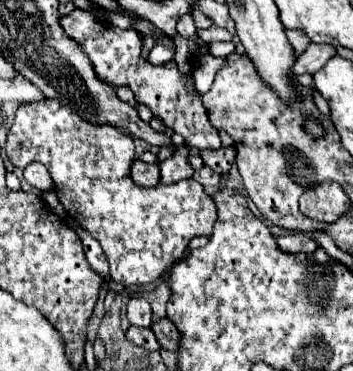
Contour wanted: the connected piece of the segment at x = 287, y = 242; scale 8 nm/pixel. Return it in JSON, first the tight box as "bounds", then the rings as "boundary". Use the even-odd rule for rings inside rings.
{"bounds":[277,234,317,254],"boundary":[[[287,234],[287,236],[277,236],[277,244],[281,246],[281,252],[289,252],[289,254],[311,254],[317,250],[317,242],[307,236],[307,234]]]}

